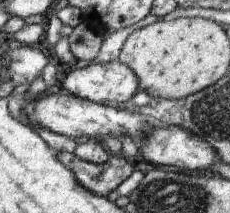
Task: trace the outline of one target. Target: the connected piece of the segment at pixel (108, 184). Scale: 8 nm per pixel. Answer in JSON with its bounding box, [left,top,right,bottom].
[57,152,134,197]

